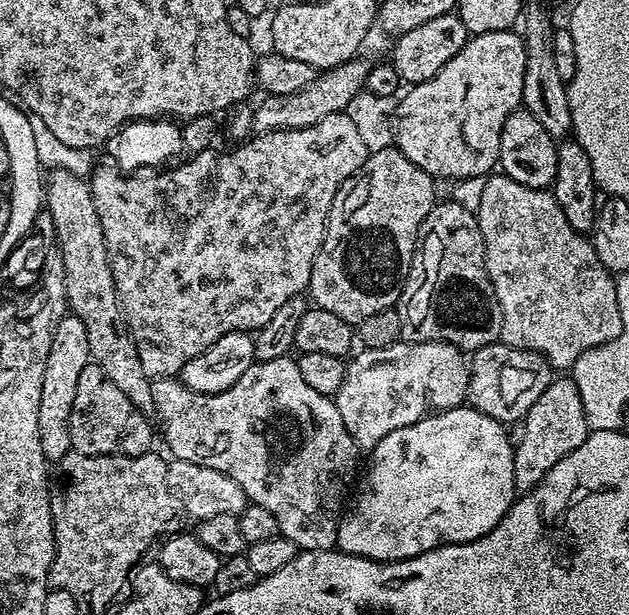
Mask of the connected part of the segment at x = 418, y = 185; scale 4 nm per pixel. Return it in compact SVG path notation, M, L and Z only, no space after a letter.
M388 147L376 153L374 150L365 164L345 183L341 183L333 199L323 245L313 263L310 300L318 308L333 311L333 315L352 323L369 319L369 315L377 315L377 311L396 308L403 296L403 286L412 276L417 261L423 220L437 203L435 185L436 182L425 171L421 171L417 163L409 163L399 149Z

